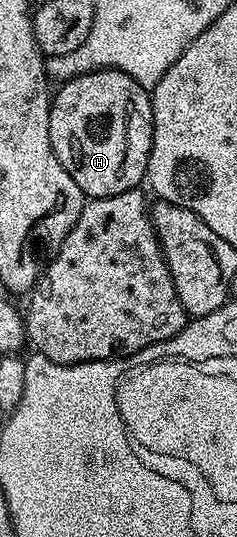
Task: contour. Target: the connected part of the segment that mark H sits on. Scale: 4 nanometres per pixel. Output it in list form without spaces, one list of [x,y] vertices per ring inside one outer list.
[[[94,70],[57,90],[50,98],[50,144],[74,184],[89,199],[137,189],[148,173],[152,147],[149,91],[121,70]]]

